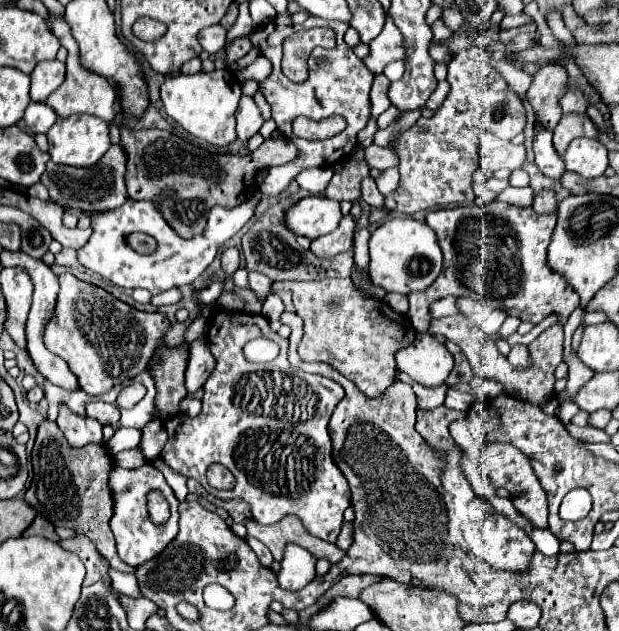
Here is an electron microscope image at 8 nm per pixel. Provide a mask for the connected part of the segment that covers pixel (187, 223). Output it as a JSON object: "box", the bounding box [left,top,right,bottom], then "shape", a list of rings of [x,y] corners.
{"box":[120,125,296,239],"shape":[[[122,125],[120,135],[124,151],[128,155],[128,197],[154,199],[166,187],[176,189],[176,195],[164,201],[160,209],[170,227],[184,239],[190,239],[204,231],[206,217],[212,207],[236,207],[252,197],[260,171],[284,165],[296,157],[296,147],[286,137],[266,139],[254,153],[248,155],[220,155],[200,149],[162,129],[130,129]]]}

